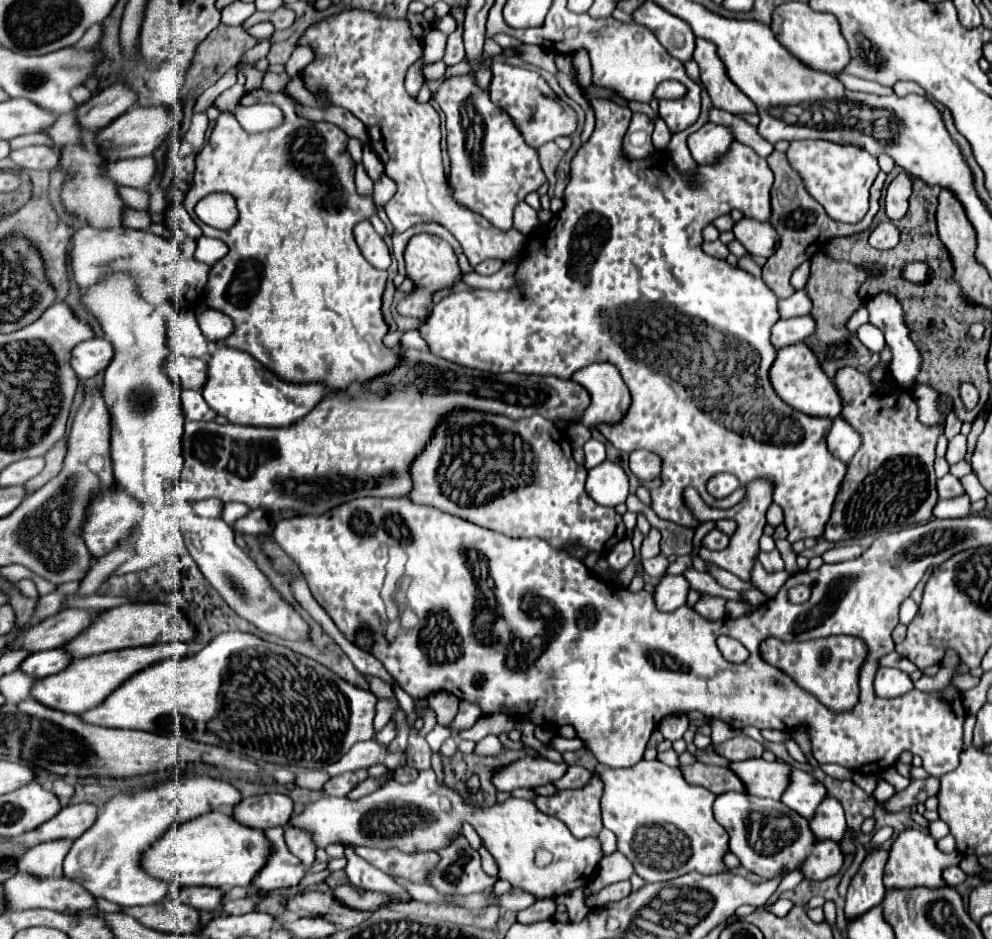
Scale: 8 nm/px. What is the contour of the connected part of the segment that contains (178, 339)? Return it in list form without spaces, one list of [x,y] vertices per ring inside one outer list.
[[[192,310],[178,314],[176,320],[168,322],[168,346],[172,352],[188,356],[188,358],[208,356],[208,342]]]

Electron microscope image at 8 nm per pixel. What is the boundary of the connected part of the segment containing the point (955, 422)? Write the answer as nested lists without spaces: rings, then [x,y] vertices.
[[[950,412],[948,414],[948,418],[946,418],[946,428],[944,428],[944,434],[950,438],[950,436],[956,436],[958,432],[960,432],[960,428],[962,428],[962,420],[960,418],[956,418],[956,414],[954,412]]]

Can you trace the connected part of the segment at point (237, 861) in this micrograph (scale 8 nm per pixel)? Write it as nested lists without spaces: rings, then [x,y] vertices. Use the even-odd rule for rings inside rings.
[[[210,812],[202,814],[190,822],[184,822],[182,826],[174,826],[166,832],[164,838],[160,838],[142,860],[142,866],[146,866],[148,874],[154,874],[156,878],[162,878],[172,884],[184,884],[184,886],[218,886],[218,888],[234,888],[234,886],[250,886],[252,880],[258,876],[258,872],[266,866],[272,852],[270,840],[264,836],[264,830],[250,828],[240,824],[234,816],[222,814],[222,812]]]

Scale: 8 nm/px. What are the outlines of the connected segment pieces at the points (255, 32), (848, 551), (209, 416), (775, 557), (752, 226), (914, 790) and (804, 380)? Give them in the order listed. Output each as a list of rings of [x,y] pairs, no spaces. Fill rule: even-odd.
[[[258,22],[258,24],[254,24],[252,28],[248,28],[246,32],[248,32],[250,36],[258,38],[258,40],[266,40],[266,38],[270,38],[270,36],[274,34],[274,26],[272,26],[270,22]]]
[[[850,544],[850,546],[836,546],[828,552],[822,554],[824,562],[846,562],[846,560],[854,560],[856,558],[856,552],[864,552],[860,546],[856,544]]]
[[[182,390],[182,406],[186,420],[214,420],[214,410],[206,404],[202,394],[198,390]]]
[[[774,549],[769,553],[760,552],[758,555],[758,559],[767,572],[777,572],[784,570],[785,568],[784,561],[777,549]]]
[[[742,218],[734,224],[736,240],[754,256],[772,256],[778,246],[778,234],[770,222],[758,222],[754,218]]]
[[[928,778],[928,780],[912,780],[910,786],[902,792],[896,792],[890,800],[886,800],[882,806],[886,812],[900,812],[904,808],[912,808],[920,802],[926,802],[928,796],[938,794],[940,780],[938,778]]]
[[[804,342],[778,350],[774,366],[770,368],[770,380],[772,380],[772,386],[778,392],[778,396],[792,408],[802,410],[804,414],[836,418],[842,410],[842,400],[840,400],[840,394],[838,394],[834,382],[824,374],[818,358]]]

